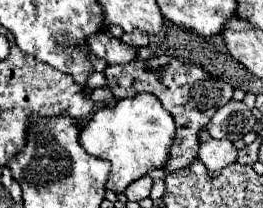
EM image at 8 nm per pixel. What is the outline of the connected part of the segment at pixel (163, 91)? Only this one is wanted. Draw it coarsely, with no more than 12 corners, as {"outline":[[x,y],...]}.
{"outline":[[160,55],[108,65],[116,99],[152,93],[176,123],[166,171],[198,159],[232,87]]}

